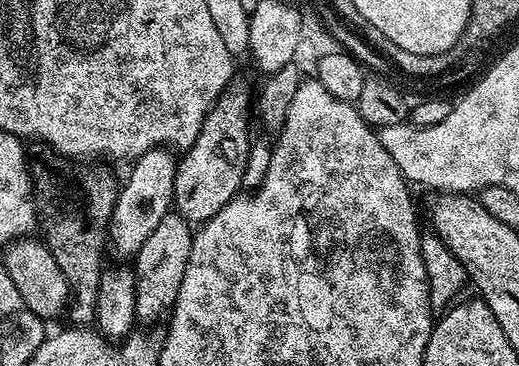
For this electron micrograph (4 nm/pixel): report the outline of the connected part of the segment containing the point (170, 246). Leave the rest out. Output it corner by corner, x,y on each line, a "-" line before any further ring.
172,211
167,217
157,223
157,227
149,239
145,239
143,246
133,261
135,274
135,315
140,322
155,321
159,316
166,314
174,306
181,279
185,275
187,260
191,254
192,226

